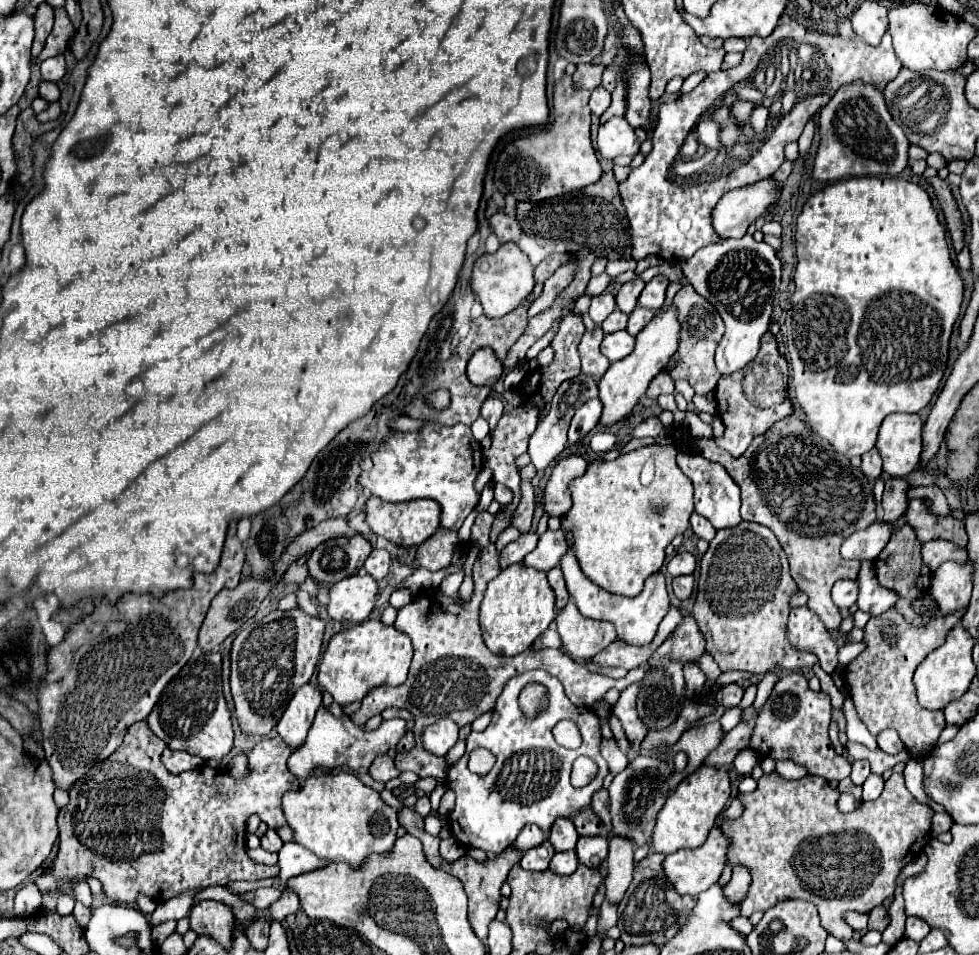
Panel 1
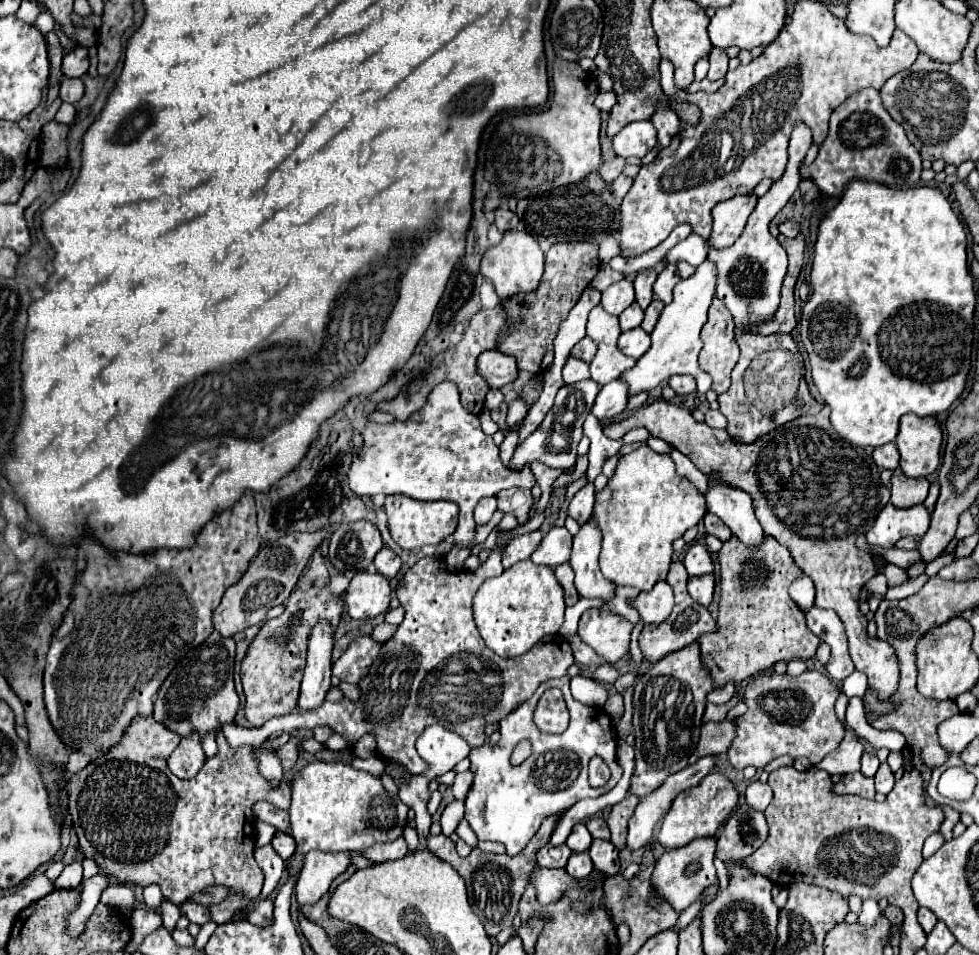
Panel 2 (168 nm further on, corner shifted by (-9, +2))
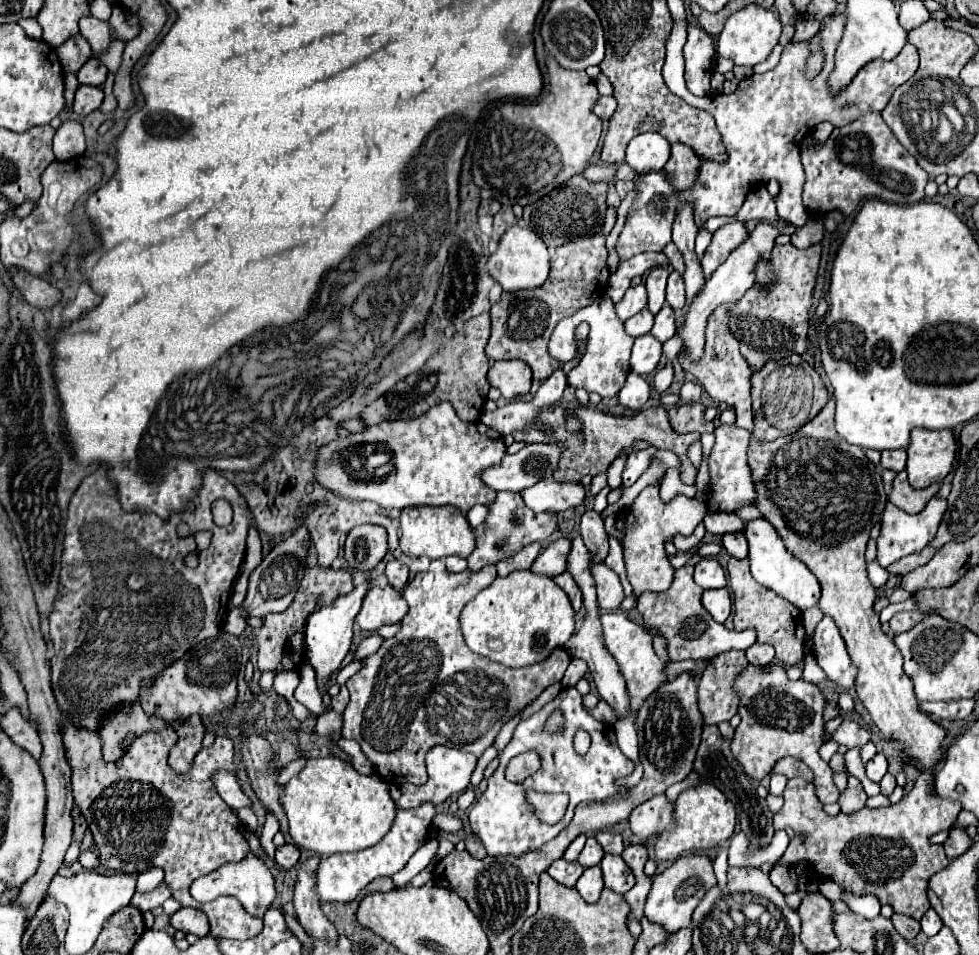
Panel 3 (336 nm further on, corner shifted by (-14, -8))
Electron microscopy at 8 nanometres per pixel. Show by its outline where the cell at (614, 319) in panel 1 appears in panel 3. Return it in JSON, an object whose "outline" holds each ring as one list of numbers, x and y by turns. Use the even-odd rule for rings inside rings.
{"outline":[[643,309,635,317,625,321,625,331,631,337,641,337,641,335,649,333,651,327,653,327,653,315,649,313,649,309]]}

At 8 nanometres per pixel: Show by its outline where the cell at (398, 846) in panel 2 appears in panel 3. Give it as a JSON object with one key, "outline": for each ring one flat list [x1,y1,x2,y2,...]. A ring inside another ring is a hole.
{"outline":[[425,803,415,809,397,809,395,827,391,827,387,837,383,837,375,847,363,849,359,853,343,853,343,855,339,853,321,859,315,871,315,891,319,895,319,901,321,903,353,901,359,895,359,891,375,877,385,877,401,871,407,865,407,861,413,857,413,853,425,843,433,815,435,815,435,807,431,803]]}

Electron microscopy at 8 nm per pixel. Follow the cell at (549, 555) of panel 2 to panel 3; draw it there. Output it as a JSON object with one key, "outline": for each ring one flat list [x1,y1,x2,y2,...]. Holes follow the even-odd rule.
{"outline":[[557,539,553,541,543,553,535,559,531,571,541,573,547,577,555,577,567,569,567,555,571,551,571,541,569,539]]}

